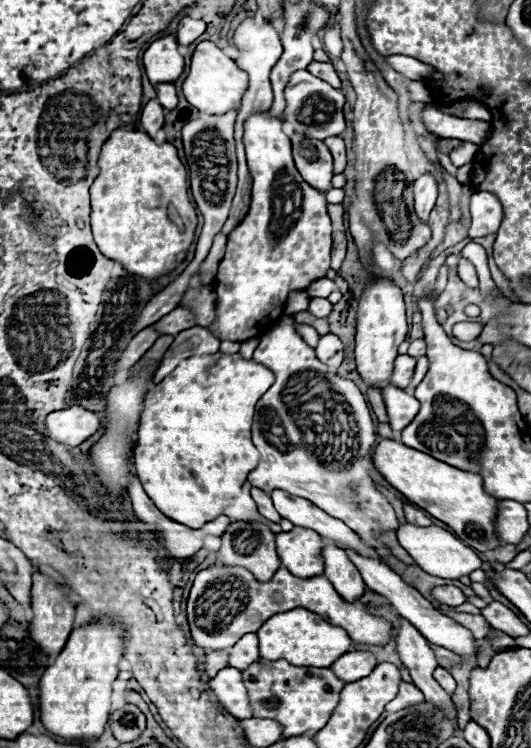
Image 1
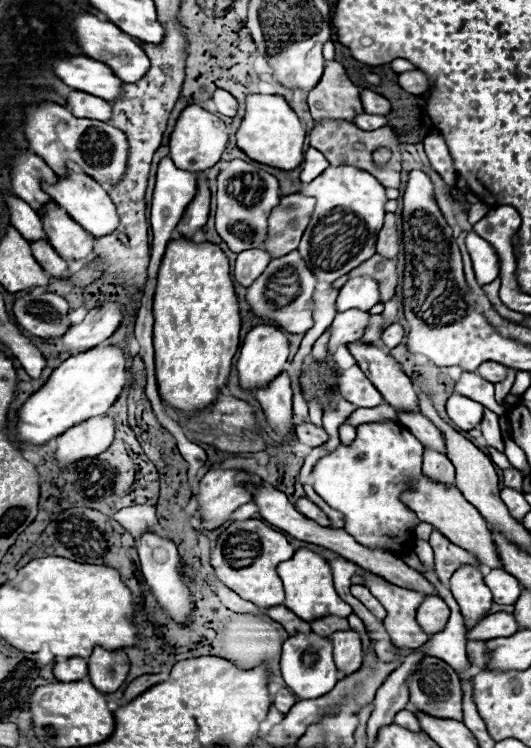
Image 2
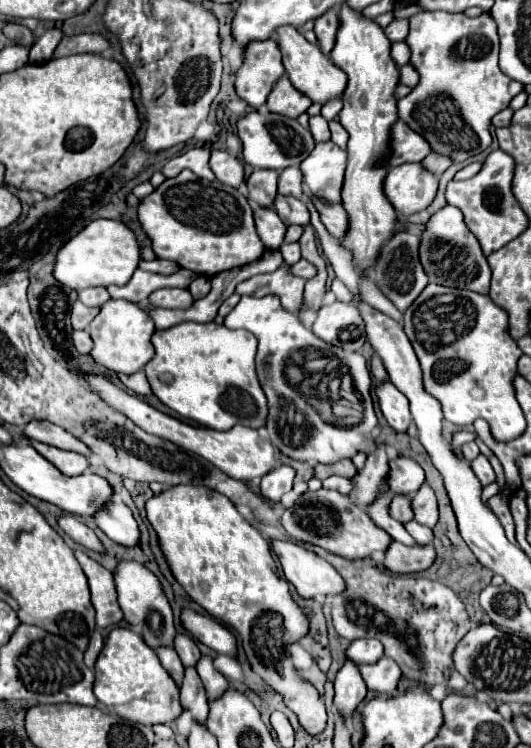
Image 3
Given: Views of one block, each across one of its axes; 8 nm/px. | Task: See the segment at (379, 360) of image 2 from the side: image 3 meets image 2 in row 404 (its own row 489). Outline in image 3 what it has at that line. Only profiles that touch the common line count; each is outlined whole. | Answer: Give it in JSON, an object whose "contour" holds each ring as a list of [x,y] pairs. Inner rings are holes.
{"contour":[[[398,456],[396,460],[390,460],[388,484],[394,494],[416,494],[424,484],[424,470],[416,460]]]}

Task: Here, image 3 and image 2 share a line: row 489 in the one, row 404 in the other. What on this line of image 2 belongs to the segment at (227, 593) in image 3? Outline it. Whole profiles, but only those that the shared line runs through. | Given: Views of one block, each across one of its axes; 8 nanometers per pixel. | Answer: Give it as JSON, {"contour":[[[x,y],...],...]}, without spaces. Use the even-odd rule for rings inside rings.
{"contour":[[[188,238],[168,242],[154,292],[154,350],[156,350],[156,378],[162,400],[184,414],[196,412],[216,400],[216,392],[226,384],[232,358],[238,350],[240,338],[238,300],[230,280],[230,264],[226,254],[212,242],[196,244]]]}

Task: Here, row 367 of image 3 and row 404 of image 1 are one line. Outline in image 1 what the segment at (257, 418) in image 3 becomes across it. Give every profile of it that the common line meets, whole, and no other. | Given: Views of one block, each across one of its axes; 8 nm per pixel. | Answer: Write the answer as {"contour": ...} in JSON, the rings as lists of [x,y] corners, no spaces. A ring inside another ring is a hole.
{"contour":[[[216,352],[182,360],[170,378],[166,376],[154,386],[154,392],[148,392],[138,428],[138,442],[134,446],[136,476],[140,478],[144,492],[164,516],[188,528],[202,528],[204,522],[220,516],[224,506],[240,494],[248,472],[260,460],[250,438],[254,404],[272,386],[272,382],[274,374],[262,364],[242,360],[240,354],[226,356]]]}

